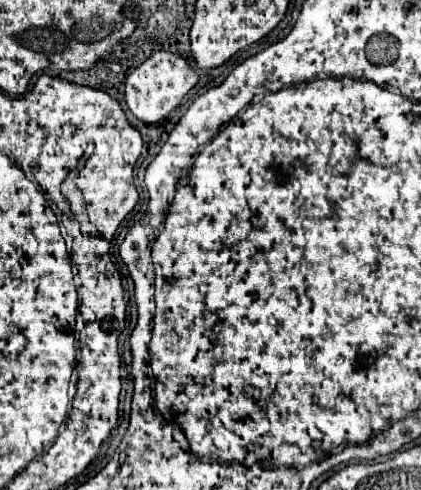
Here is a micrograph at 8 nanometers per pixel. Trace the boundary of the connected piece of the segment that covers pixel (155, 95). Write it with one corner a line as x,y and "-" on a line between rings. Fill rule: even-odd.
155,52
141,66
137,66
125,80
125,102
127,108
145,124
155,124
163,120
181,100
183,96
197,84
199,76
185,62
185,58
171,52

